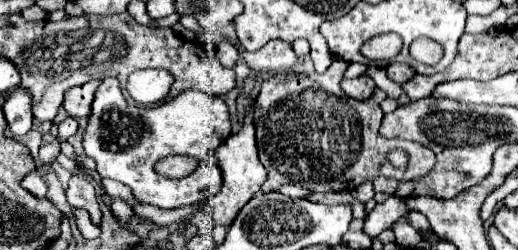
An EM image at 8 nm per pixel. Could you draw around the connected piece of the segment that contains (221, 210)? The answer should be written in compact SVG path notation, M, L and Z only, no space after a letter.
M250 106L250 110L244 116L240 132L230 134L228 140L224 140L224 144L220 144L220 148L216 148L216 164L220 164L220 172L222 172L224 184L216 192L216 196L212 198L212 222L230 226L232 220L236 218L236 214L240 212L240 208L252 196L260 194L260 186L264 184L264 180L268 176L266 168L258 160L256 138L254 138L254 108L252 106Z

